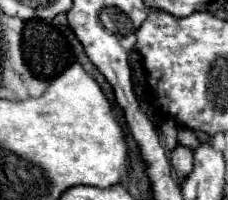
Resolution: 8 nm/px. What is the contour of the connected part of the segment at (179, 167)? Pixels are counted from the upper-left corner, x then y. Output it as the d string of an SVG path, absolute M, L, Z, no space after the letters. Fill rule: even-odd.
M178 146L178 148L170 154L172 168L174 168L174 172L178 174L180 180L186 180L188 174L192 172L192 160L194 160L194 154L192 154L192 150L186 148L186 146Z

